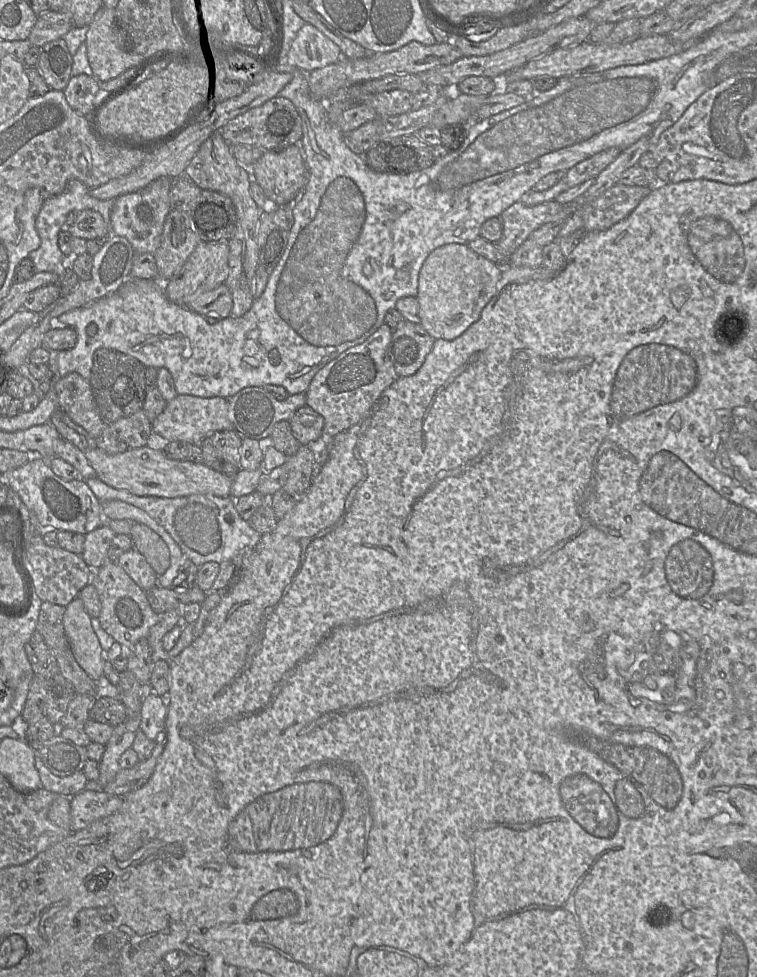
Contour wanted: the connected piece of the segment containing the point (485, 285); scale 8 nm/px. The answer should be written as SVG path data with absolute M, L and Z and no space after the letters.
M451 243L433 250L418 279L418 314L433 339L453 340L476 322L496 292L502 267L475 253L466 244Z

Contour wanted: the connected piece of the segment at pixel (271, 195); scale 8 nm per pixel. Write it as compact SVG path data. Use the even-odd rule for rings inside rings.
M297 144L281 151L266 151L249 168L265 196L277 206L290 204L307 184L307 168Z

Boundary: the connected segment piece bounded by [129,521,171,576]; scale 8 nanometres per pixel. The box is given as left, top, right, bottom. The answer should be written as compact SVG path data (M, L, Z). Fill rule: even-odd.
M134 521L129 537L133 548L144 556L155 573L163 575L171 565L171 555L165 541L148 526Z

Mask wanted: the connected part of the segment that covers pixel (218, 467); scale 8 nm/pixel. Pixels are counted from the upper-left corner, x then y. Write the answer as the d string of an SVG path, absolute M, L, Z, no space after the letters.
M236 430L217 431L201 442L203 463L230 478L240 468L240 447L242 437Z

